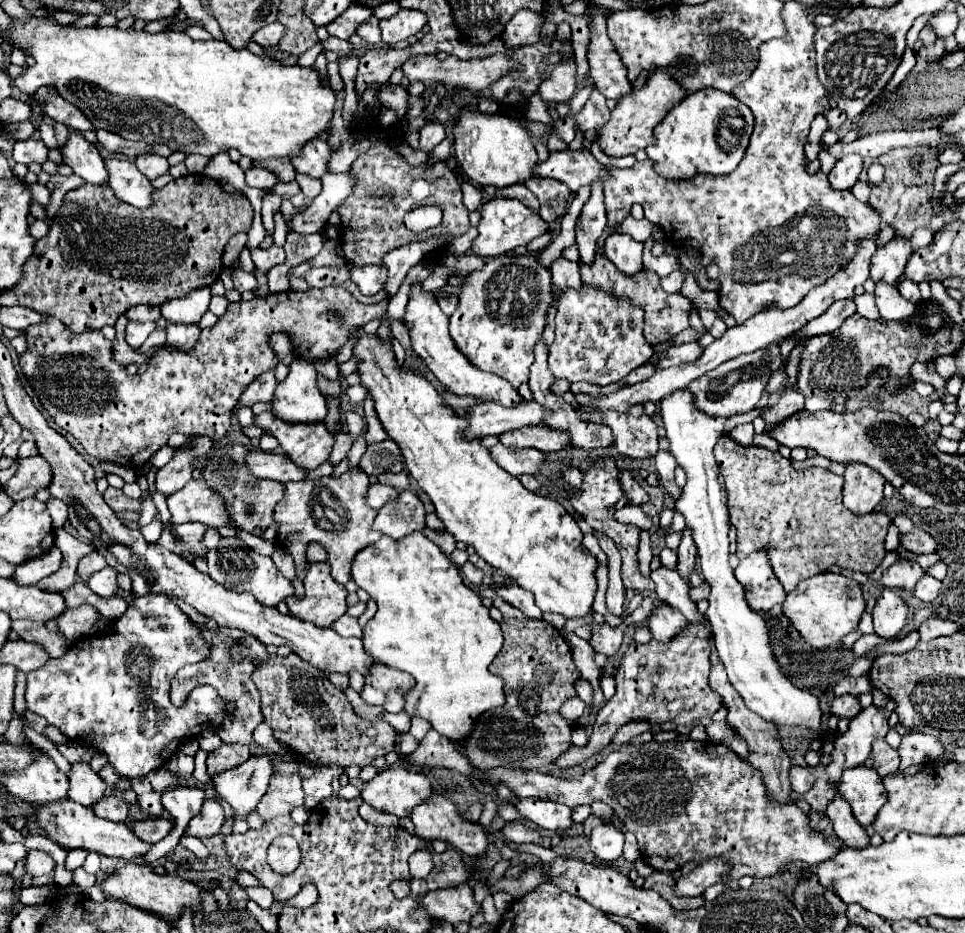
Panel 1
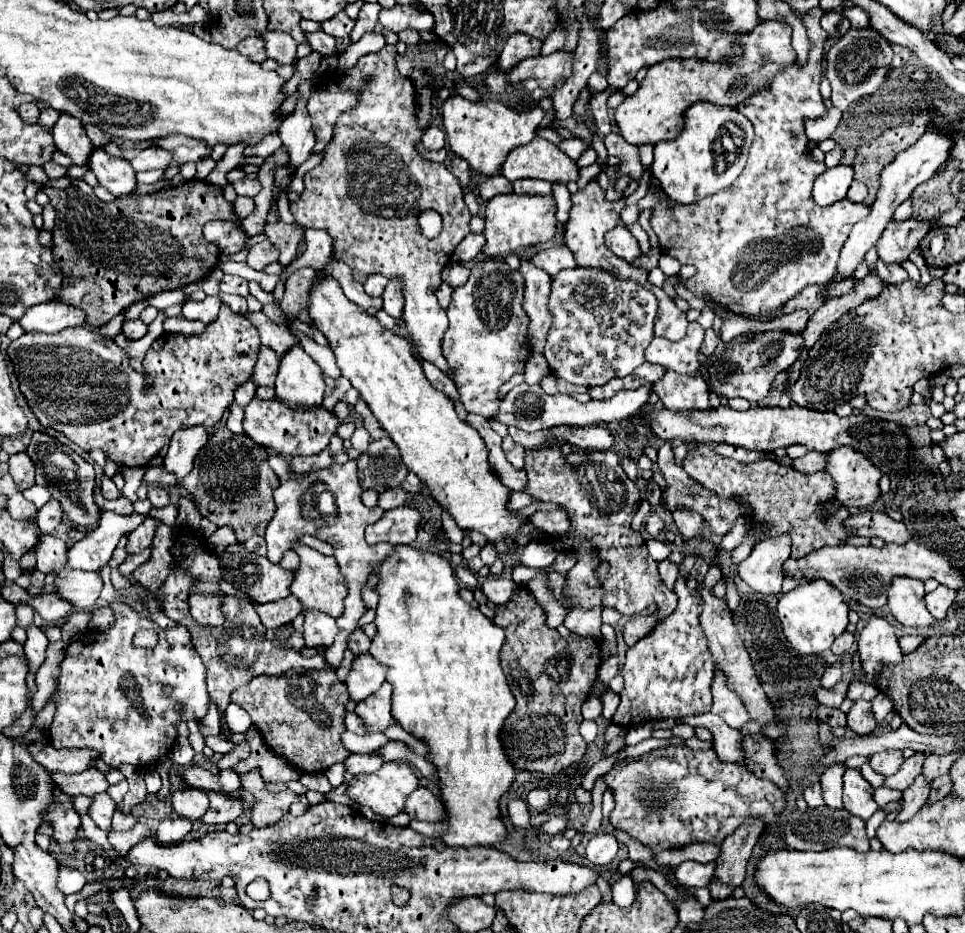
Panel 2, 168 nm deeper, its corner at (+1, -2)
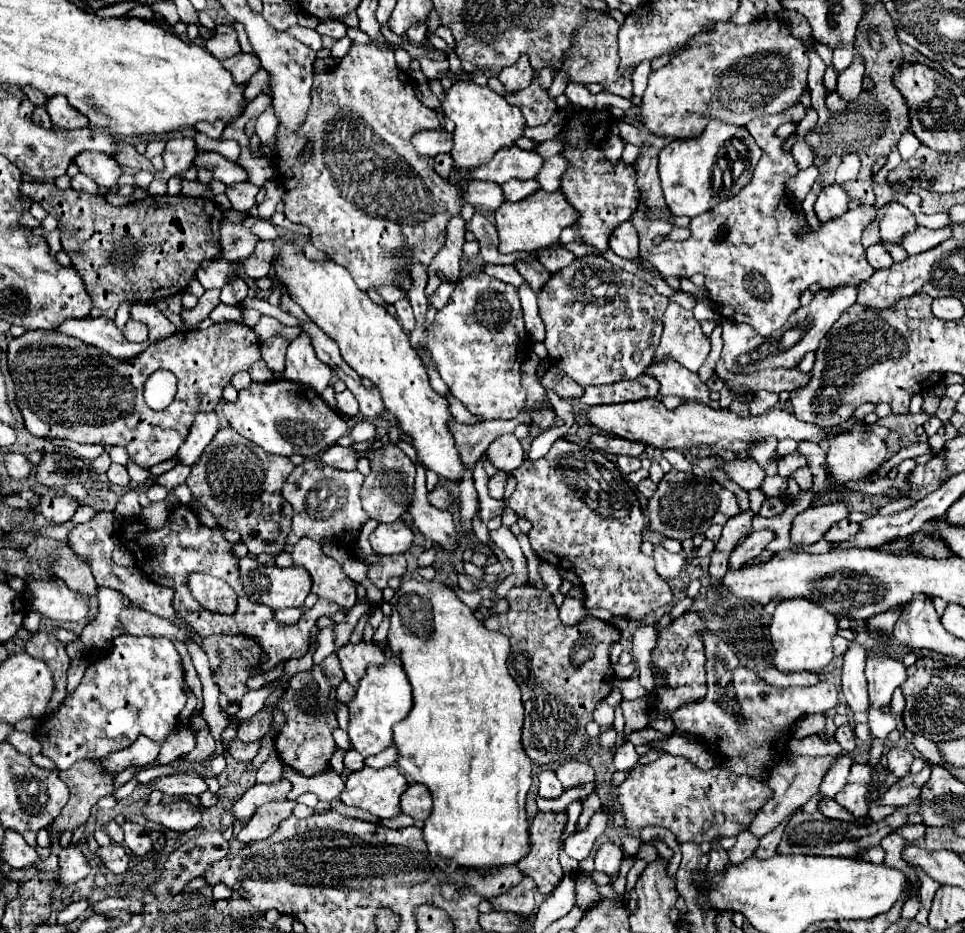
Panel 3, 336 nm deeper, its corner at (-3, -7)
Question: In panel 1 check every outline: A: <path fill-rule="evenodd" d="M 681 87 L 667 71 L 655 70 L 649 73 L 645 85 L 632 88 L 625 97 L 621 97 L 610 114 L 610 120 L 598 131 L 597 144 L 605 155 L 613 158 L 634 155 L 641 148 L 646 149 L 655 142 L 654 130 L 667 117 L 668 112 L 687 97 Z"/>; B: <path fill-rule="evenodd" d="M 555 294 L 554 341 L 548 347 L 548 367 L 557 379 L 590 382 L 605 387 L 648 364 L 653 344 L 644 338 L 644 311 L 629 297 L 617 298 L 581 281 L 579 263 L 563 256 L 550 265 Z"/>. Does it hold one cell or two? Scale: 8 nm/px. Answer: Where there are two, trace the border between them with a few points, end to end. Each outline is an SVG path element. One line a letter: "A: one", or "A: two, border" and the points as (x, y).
A: one
B: two, border (582, 283), (578, 289), (565, 288), (557, 291)

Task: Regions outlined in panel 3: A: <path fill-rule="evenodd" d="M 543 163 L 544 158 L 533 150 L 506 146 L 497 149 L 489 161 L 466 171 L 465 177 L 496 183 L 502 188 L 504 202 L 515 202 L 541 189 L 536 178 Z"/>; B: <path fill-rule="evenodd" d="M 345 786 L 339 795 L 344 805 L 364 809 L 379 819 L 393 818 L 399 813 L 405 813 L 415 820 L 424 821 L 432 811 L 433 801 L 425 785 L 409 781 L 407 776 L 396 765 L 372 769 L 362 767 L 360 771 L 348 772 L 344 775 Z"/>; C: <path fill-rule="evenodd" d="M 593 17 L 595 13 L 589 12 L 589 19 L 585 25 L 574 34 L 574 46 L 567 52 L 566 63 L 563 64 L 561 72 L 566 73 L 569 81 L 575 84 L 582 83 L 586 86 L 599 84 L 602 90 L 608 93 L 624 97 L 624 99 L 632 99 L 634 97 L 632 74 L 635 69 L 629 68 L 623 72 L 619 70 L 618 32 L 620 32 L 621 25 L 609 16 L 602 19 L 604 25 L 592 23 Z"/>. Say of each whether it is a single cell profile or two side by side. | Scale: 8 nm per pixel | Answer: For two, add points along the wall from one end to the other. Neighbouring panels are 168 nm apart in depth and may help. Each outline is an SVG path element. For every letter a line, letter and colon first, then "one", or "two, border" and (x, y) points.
A: two, border (535, 179), (512, 178), (500, 185)
B: two, border (410, 781), (399, 795), (401, 812)
C: one

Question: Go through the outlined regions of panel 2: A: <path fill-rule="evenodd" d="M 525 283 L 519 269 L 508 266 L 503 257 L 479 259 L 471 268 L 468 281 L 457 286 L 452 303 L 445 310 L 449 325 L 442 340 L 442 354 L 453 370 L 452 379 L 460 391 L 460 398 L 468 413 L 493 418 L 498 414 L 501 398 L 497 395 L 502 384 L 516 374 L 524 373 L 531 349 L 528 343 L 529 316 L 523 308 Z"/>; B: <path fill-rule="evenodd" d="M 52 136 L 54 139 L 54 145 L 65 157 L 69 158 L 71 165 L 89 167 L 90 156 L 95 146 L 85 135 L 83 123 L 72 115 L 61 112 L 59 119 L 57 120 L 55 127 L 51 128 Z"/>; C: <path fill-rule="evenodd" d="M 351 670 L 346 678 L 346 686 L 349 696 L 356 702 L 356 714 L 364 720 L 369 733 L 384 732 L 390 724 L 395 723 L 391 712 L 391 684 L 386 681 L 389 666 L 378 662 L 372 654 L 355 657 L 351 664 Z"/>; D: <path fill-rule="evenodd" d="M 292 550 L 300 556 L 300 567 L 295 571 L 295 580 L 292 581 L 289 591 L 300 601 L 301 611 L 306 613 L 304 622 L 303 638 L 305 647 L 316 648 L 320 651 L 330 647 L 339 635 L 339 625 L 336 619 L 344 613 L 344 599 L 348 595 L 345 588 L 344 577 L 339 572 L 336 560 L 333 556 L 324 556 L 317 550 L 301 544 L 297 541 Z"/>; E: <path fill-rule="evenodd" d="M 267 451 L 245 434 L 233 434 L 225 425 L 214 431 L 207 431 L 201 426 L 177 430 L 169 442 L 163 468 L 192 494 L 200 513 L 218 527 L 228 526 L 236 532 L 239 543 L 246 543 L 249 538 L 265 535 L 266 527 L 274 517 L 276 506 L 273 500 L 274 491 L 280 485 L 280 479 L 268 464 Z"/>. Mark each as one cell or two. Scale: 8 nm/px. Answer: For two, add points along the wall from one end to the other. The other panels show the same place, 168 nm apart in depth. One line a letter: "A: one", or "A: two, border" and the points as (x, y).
A: one
B: one
C: two, border (385, 680), (376, 691), (356, 702)
D: two, border (306, 613), (309, 610), (318, 610), (335, 619)
E: two, border (210, 432), (207, 441), (193, 459), (192, 467), (181, 483)

